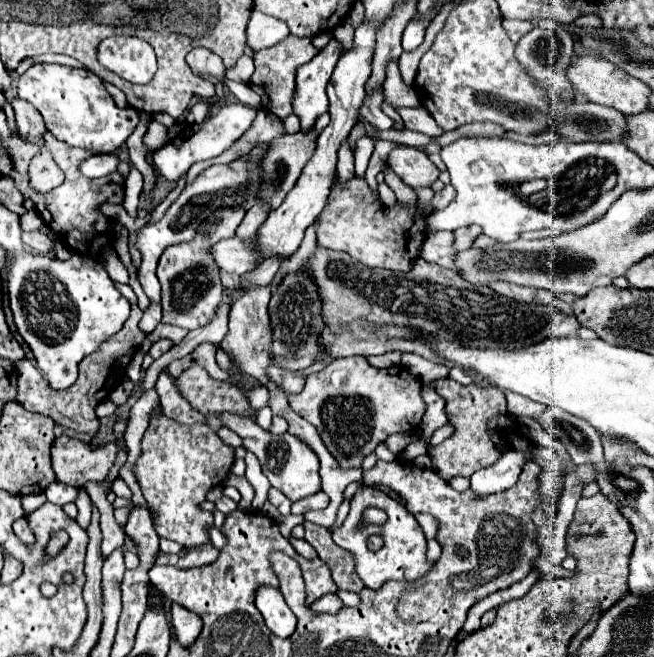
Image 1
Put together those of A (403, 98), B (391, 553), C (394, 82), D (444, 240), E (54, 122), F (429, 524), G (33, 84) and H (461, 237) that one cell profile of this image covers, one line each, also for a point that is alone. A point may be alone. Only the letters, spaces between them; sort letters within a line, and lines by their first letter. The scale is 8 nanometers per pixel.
A C
B
D
E G
F
H

